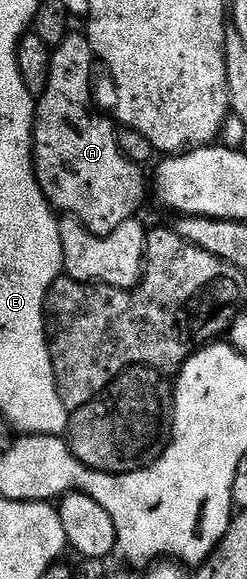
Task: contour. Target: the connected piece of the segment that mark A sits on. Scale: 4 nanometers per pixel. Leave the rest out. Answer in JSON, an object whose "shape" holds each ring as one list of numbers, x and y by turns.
{"shape":[[69,33,58,46,52,48,50,81,38,96,36,121,32,124,32,169,53,209,78,219,96,235,109,235,118,229,118,225,133,218,137,214,136,210,143,205,144,175,140,172,143,170,127,159,122,149,118,149,117,124,92,108,92,66,97,66,97,63,87,34]]}

